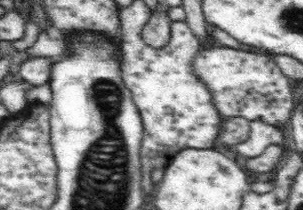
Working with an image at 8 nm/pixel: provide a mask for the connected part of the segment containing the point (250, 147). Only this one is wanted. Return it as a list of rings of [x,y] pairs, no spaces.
[[[263,120],[250,121],[250,135],[246,142],[239,143],[236,151],[246,160],[261,156],[270,145],[282,147],[285,141],[283,131]]]

